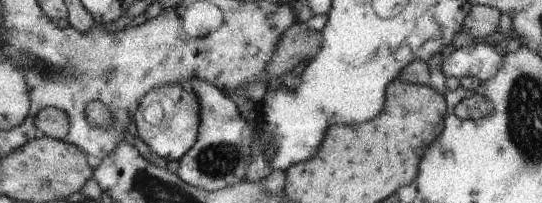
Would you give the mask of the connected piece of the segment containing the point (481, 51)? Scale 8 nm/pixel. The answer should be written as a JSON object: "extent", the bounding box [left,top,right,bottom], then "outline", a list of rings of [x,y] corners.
{"extent":[441,41,503,82],"outline":[[[478,41],[475,45],[452,51],[444,59],[441,70],[445,77],[475,77],[478,81],[487,82],[498,73],[502,63],[503,56],[496,52],[494,44]]]}

